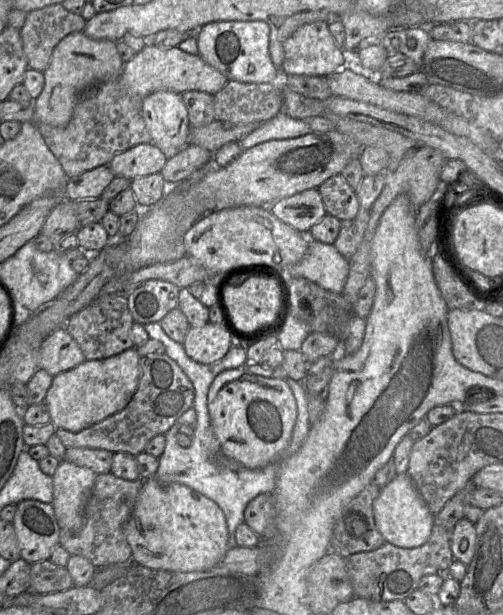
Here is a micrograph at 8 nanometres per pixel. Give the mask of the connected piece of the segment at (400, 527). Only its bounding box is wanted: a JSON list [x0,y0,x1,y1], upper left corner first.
[373,473,435,548]

